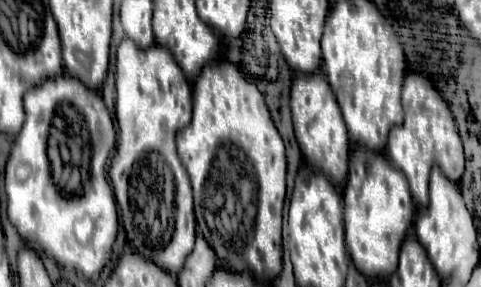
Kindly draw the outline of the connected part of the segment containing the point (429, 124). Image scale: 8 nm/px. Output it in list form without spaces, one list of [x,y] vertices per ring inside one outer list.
[[[408,73],[404,77],[402,105],[404,105],[404,123],[392,129],[388,137],[386,155],[392,161],[392,165],[406,175],[410,183],[410,193],[416,205],[426,207],[428,205],[428,177],[430,177],[430,169],[434,161],[442,167],[448,179],[460,181],[464,173],[462,141],[460,141],[458,127],[454,123],[454,115],[452,115],[448,101],[424,75]]]

